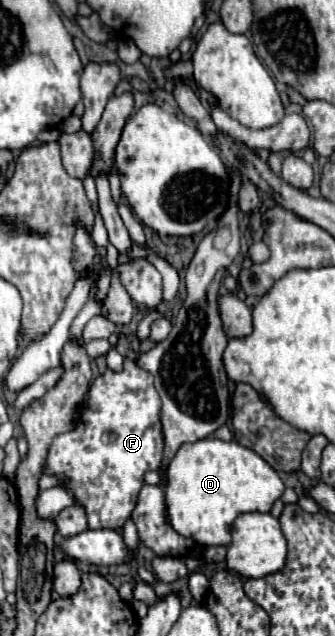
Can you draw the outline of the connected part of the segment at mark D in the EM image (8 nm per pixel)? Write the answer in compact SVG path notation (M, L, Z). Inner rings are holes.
M206 437L184 443L168 465L166 505L176 533L194 539L202 547L230 543L230 529L240 513L268 513L284 493L278 473L252 449L236 441Z

